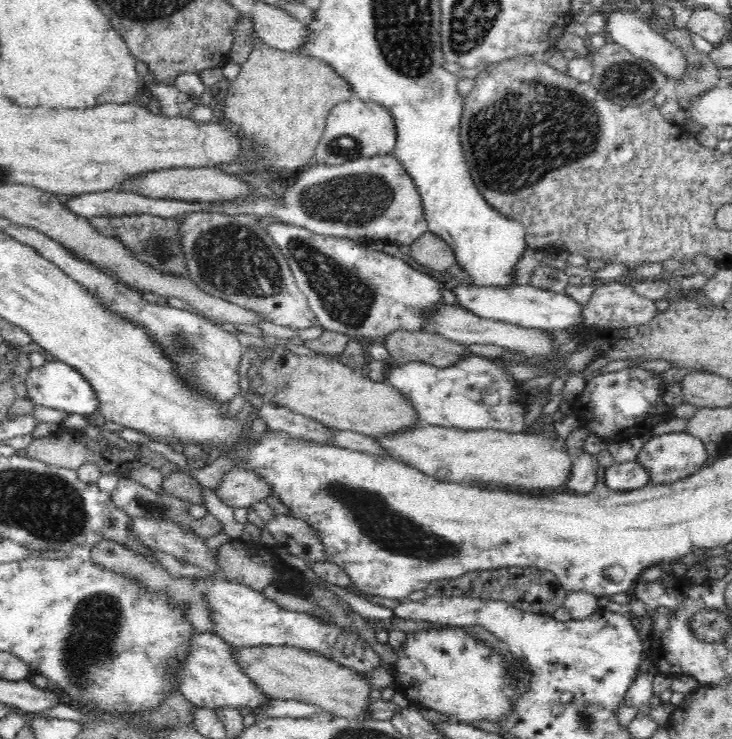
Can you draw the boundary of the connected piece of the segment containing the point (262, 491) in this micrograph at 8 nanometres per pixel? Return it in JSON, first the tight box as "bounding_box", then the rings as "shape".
{"bounding_box":[215,467,275,508],"shape":[[[234,467],[226,473],[215,490],[216,496],[230,507],[248,508],[251,504],[275,496],[271,486],[251,470]]]}

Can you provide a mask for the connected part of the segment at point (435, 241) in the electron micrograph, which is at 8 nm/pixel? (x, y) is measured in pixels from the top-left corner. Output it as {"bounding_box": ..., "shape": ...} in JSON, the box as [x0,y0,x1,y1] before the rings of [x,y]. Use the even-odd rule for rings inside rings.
{"bounding_box":[410,231,456,272],"shape":[[[430,231],[424,232],[410,246],[410,255],[418,264],[422,264],[430,270],[438,270],[438,272],[446,271],[454,262],[456,263],[452,247]]]}

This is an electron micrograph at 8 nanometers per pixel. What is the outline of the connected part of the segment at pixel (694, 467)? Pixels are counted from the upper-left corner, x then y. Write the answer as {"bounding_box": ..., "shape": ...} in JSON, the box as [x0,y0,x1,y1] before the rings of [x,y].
{"bounding_box":[636,432,708,484],"shape":[[[674,432],[652,436],[638,452],[637,457],[636,461],[651,476],[649,484],[670,484],[696,474],[706,464],[708,451],[699,438],[685,432]]]}

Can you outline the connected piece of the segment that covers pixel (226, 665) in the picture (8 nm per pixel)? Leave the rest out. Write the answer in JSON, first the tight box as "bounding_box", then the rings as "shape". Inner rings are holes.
{"bounding_box":[175,631,270,712],"shape":[[[197,631],[191,638],[191,649],[187,652],[188,660],[176,668],[175,684],[187,699],[196,707],[204,707],[212,710],[223,706],[240,710],[250,708],[254,712],[258,707],[266,707],[270,698],[242,672],[240,665],[233,656],[233,648],[223,638],[209,632]]]}

